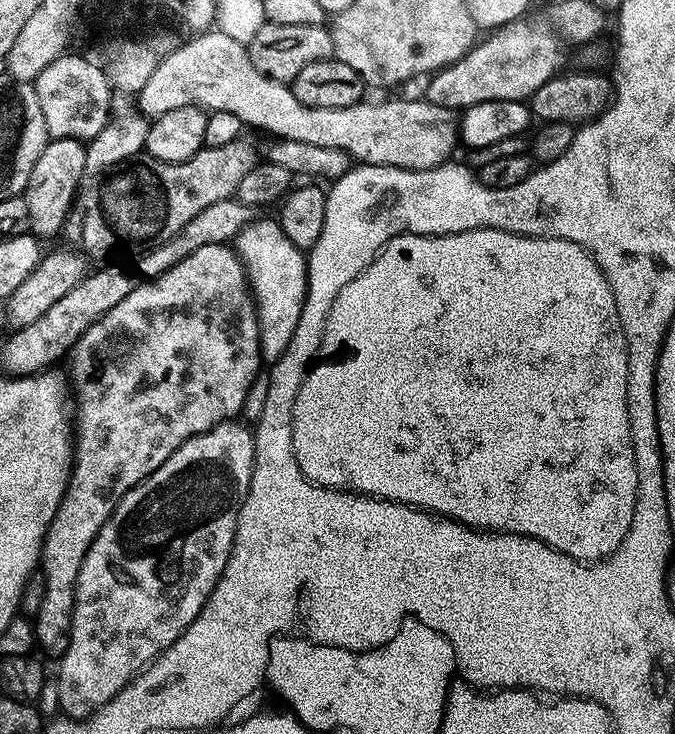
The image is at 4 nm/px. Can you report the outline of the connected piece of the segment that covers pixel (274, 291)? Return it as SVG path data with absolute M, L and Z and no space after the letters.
M253 219L236 235L234 251L248 273L250 291L256 302L256 317L260 323L260 354L271 362L286 350L294 338L294 326L302 314L308 296L308 261L305 253L280 229L275 219Z

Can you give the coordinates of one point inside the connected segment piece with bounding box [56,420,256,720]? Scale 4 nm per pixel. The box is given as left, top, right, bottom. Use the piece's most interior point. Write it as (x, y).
(154, 564)

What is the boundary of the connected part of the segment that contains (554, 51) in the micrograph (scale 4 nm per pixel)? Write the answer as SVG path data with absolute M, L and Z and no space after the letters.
M521 18L502 25L501 28L489 31L488 36L481 39L460 60L446 65L439 71L431 73L426 98L434 106L446 106L457 110L465 110L477 106L480 102L498 102L499 100L531 101L538 86L546 86L552 76L557 75L565 67L564 50L566 44L557 36L547 19L528 20Z

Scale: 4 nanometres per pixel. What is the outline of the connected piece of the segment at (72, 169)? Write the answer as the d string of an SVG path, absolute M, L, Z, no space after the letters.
M62 138L49 139L48 145L38 154L38 162L34 162L34 170L30 170L30 182L22 193L28 211L28 232L37 238L52 236L61 231L68 213L76 202L81 191L80 179L86 176L86 144L83 140Z

